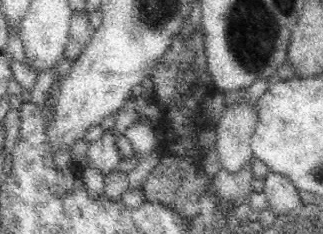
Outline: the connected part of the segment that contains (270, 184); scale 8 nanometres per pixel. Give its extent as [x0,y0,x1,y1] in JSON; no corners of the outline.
[263,173,301,218]

